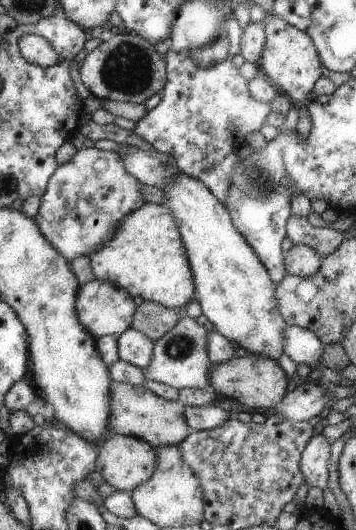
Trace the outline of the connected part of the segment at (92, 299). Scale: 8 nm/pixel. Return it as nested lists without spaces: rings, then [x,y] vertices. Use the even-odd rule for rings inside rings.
[[[93,279],[79,289],[76,298],[76,313],[80,323],[96,338],[103,335],[123,334],[131,327],[136,312],[133,297],[127,291],[116,287],[112,283]]]

